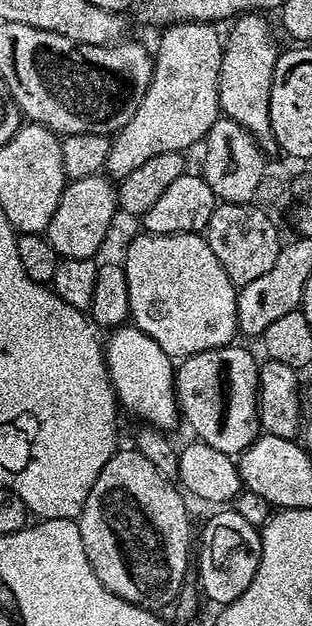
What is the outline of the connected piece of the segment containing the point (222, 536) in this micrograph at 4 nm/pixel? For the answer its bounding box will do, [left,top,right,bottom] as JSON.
[195,511,261,607]

